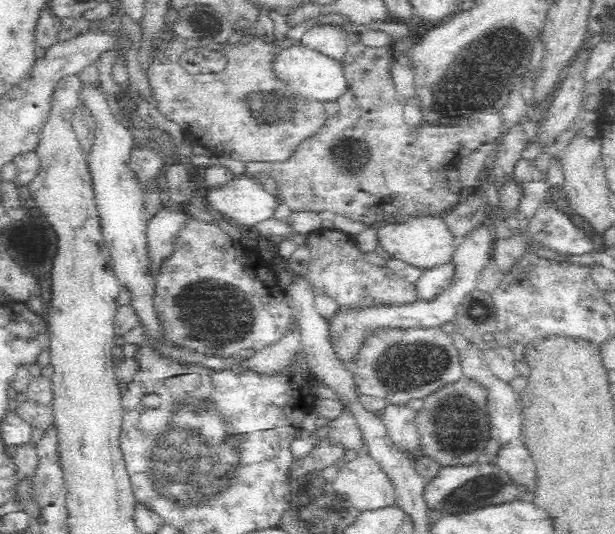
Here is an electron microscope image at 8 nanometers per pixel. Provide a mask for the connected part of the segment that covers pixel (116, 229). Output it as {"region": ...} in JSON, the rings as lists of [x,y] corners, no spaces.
{"region":[[[80,73],[77,74],[79,103],[89,115],[93,116],[95,124],[94,142],[87,158],[96,193],[96,206],[103,225],[105,244],[111,250],[118,282],[135,292],[135,299],[130,305],[134,308],[140,323],[147,326],[155,338],[160,338],[152,307],[156,281],[148,275],[146,269],[148,259],[145,256],[145,229],[148,223],[141,210],[143,195],[141,188],[137,188],[137,182],[133,179],[133,172],[130,171],[132,151],[136,148],[137,139],[133,138],[133,134],[123,124],[117,123],[113,118],[106,102],[106,93],[101,85],[89,83],[85,79],[80,80],[79,75]]]}

